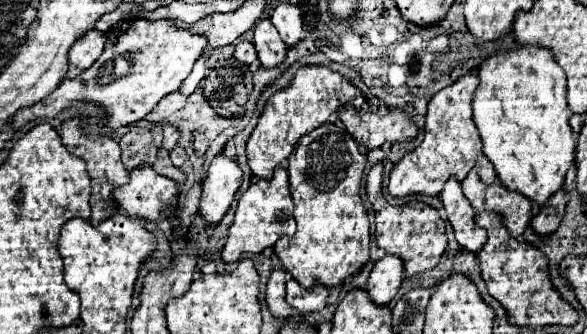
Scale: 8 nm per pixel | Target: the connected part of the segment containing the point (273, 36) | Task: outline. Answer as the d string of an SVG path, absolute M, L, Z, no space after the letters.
M269 20L257 22L253 44L257 48L257 56L263 68L275 68L285 60L287 46L281 42L277 28Z

